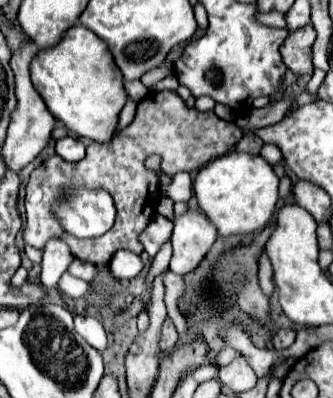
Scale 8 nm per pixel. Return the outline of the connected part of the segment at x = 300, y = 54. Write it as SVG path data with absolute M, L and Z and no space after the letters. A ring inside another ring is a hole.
M306 24L306 26L294 30L284 40L284 44L280 46L280 54L282 54L282 60L288 70L292 70L298 76L312 74L314 66L312 66L310 48L312 48L314 40L316 40L316 30L312 24Z

